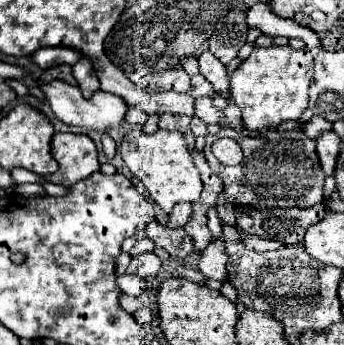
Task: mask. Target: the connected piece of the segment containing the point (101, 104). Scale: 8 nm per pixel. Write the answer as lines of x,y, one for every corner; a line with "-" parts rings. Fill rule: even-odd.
63,81
45,83
45,85
41,85
41,89
47,95
47,103
51,105
57,119
61,119
67,125
95,129
95,131
111,131
111,129
117,129
125,123
125,117
129,111
129,103
125,99
105,93
105,91
97,91
97,93
93,93
91,99
83,99
81,89
77,89
77,85
67,85

